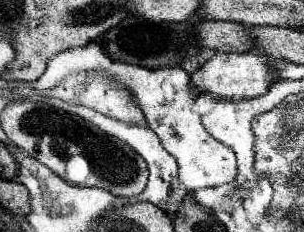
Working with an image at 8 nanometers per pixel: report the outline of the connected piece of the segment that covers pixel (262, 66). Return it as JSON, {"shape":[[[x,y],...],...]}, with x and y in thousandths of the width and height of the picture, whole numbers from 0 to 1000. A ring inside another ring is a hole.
{"shape":[[[711,224],[697,259],[684,259],[651,310],[632,319],[638,371],[658,397],[697,397],[717,422],[842,422],[862,414],[888,388],[895,353],[908,345],[908,302],[888,276],[888,250],[875,233],[836,233],[836,224],[803,224],[803,233],[730,233]]]}

